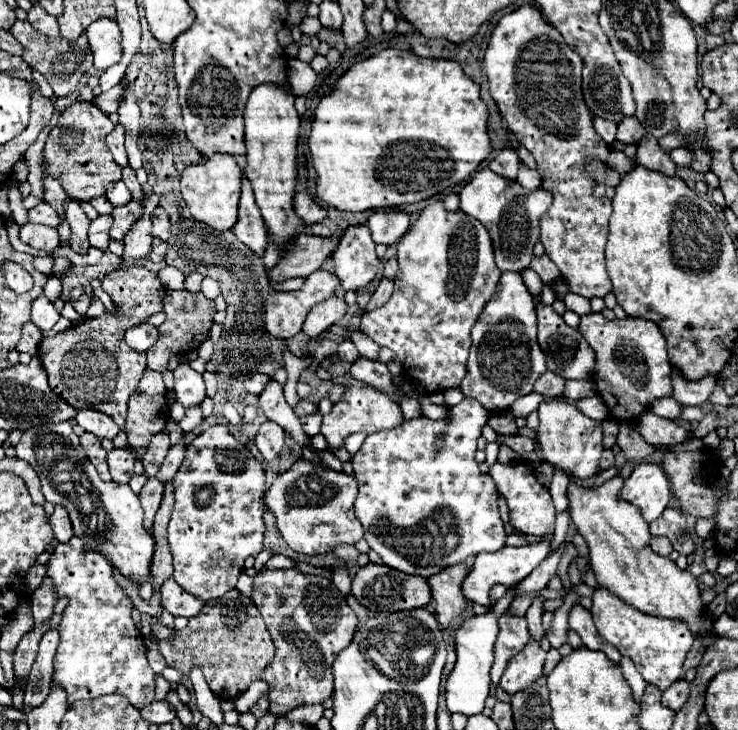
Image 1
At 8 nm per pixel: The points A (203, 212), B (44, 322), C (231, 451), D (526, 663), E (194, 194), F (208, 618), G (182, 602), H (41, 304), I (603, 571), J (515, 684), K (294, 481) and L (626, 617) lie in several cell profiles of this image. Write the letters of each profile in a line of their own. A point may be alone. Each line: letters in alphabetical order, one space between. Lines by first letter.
A E
B H
C
D J
F
G
I
K
L

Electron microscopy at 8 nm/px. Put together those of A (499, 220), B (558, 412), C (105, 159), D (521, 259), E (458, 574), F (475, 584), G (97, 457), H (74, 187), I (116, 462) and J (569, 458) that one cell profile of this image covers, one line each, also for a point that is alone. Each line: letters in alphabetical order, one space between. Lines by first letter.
A D
B J
C H
E
F
G
I

